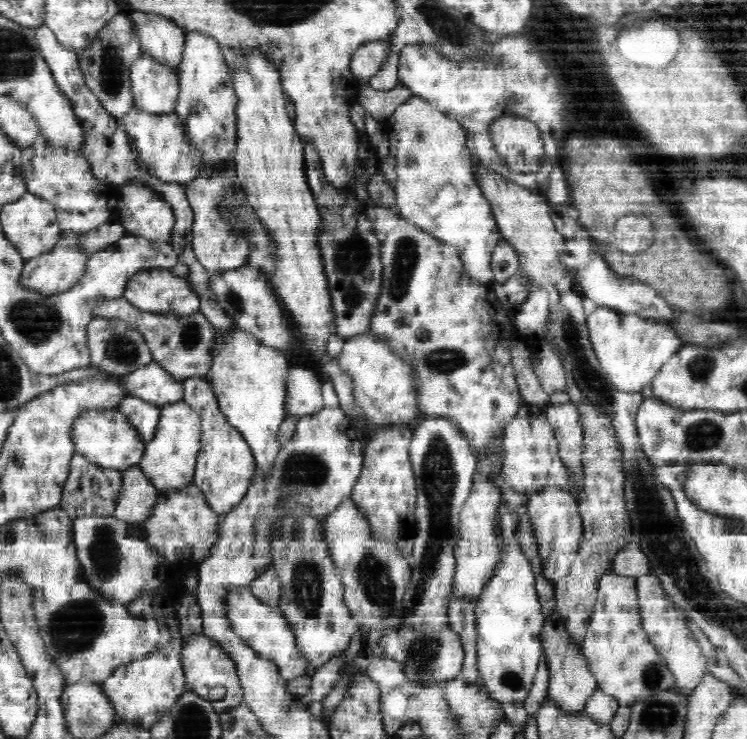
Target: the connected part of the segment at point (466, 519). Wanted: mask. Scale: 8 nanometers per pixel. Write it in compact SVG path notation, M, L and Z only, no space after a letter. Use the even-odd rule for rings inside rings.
M495 481L474 482L459 518L459 534L454 548L455 571L450 581L451 600L474 603L482 594L492 576L500 547L495 538L495 510L501 497L501 488Z

